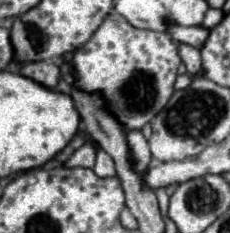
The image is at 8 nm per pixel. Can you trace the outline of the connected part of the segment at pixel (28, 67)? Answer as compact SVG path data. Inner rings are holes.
M30 62L30 64L24 64L20 68L20 74L26 76L26 78L32 78L48 88L56 88L56 84L60 82L60 70L58 70L58 64L54 62Z

